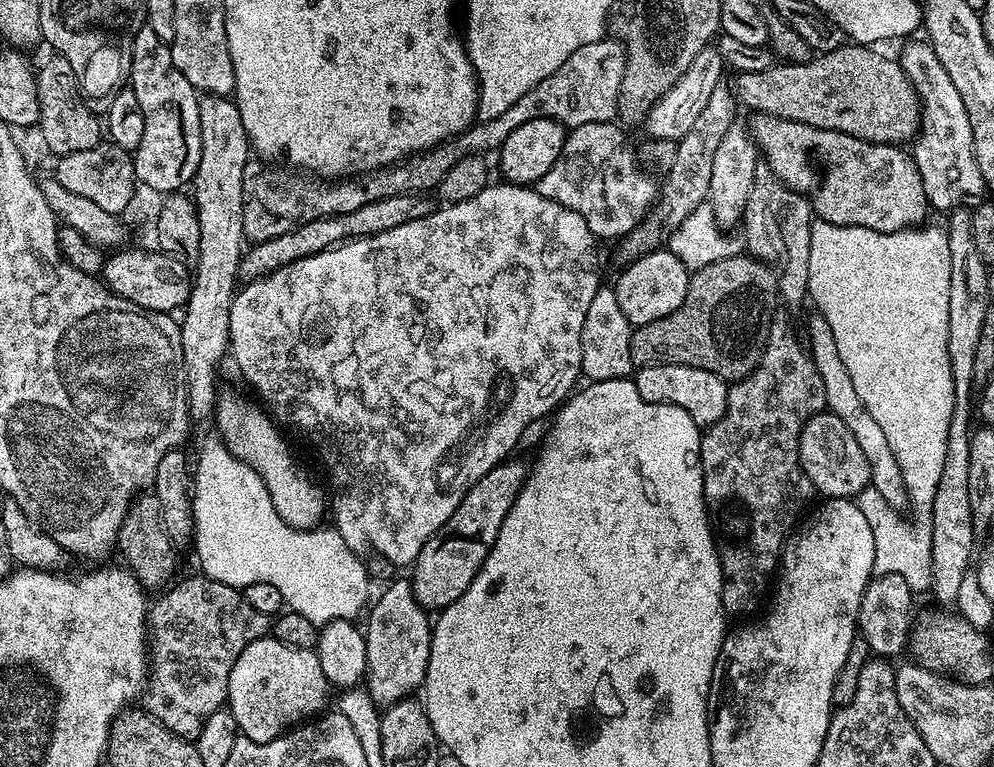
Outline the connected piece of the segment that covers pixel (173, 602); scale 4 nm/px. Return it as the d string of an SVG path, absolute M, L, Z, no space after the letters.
M203 574L195 575L181 584L173 583L163 593L165 596L148 609L150 675L146 685L146 708L159 724L165 724L177 736L188 738L195 738L202 726L206 726L206 718L225 707L230 670L234 670L238 654L242 654L250 642L267 637L270 632L269 617L254 610L254 606L244 600L241 589L214 582Z

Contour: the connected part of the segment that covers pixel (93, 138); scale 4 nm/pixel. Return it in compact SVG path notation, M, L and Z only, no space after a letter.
M52 54L49 57L49 60L36 72L36 89L40 103L38 131L44 135L45 146L50 151L56 152L57 157L69 156L75 152L101 147L101 121L100 124L96 121L95 114L88 109L91 107L82 99L74 70L70 70L70 62L66 62L64 56Z

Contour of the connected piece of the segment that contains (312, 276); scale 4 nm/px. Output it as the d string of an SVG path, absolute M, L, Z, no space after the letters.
M507 182L499 183L493 183L491 186L483 188L474 198L466 198L457 204L445 203L440 206L444 208L437 207L429 216L423 216L414 222L406 222L402 226L394 226L394 230L386 230L382 234L374 234L361 240L349 240L336 245L334 248L327 248L324 252L314 254L310 258L290 262L290 266L282 266L277 272L272 272L269 276L262 277L261 280L247 281L243 285L245 288L241 287L233 298L229 310L228 347L230 356L236 359L236 368L244 375L245 382L260 395L261 402L259 401L259 403L265 409L268 407L272 411L272 414L270 413L271 419L280 426L289 424L290 427L305 432L312 439L312 444L316 447L316 452L320 455L325 470L328 471L328 484L332 487L330 520L332 516L333 521L331 520L331 523L334 525L336 533L342 538L342 542L352 553L363 554L362 552L366 551L367 548L373 548L382 559L389 560L392 564L405 564L405 566L415 564L422 546L426 546L426 542L430 542L434 533L444 525L446 518L450 518L450 514L454 514L454 510L458 510L458 502L462 502L466 490L470 490L470 486L474 486L474 482L478 482L478 478L482 478L482 474L486 474L497 464L503 464L505 460L509 459L511 452L508 451L523 438L524 431L535 420L542 419L548 411L549 415L553 409L563 404L573 389L577 387L576 379L581 379L582 350L580 349L580 343L582 342L582 322L586 322L586 309L590 307L594 294L602 286L600 260L596 257L597 237L593 236L590 226L586 226L582 214L578 214L558 202L548 200L544 196L539 196L531 187Z

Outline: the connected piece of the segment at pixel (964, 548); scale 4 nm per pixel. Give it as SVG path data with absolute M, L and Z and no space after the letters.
M950 414L950 434L946 434L946 462L942 462L942 478L938 484L938 490L934 490L934 502L932 503L932 587L930 592L931 595L936 595L938 603L949 604L949 606L955 605L958 598L958 586L962 586L962 578L969 575L970 561L974 556L974 548L972 552L974 521L970 510L970 490L968 489L970 482L968 438L973 422L974 416L953 416Z

